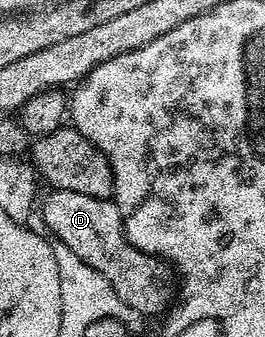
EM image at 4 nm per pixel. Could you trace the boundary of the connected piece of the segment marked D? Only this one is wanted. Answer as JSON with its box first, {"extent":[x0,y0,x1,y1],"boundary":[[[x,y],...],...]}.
{"extent":[40,189,170,316],"boundary":[[[56,189],[48,192],[45,204],[40,204],[41,215],[49,226],[48,234],[53,239],[63,241],[75,257],[87,261],[91,269],[103,273],[109,283],[119,293],[119,297],[129,307],[130,312],[141,315],[164,316],[170,310],[169,279],[165,275],[157,276],[158,260],[143,253],[131,245],[125,235],[125,226],[117,204],[112,199],[87,197],[87,193],[71,193]]]}

